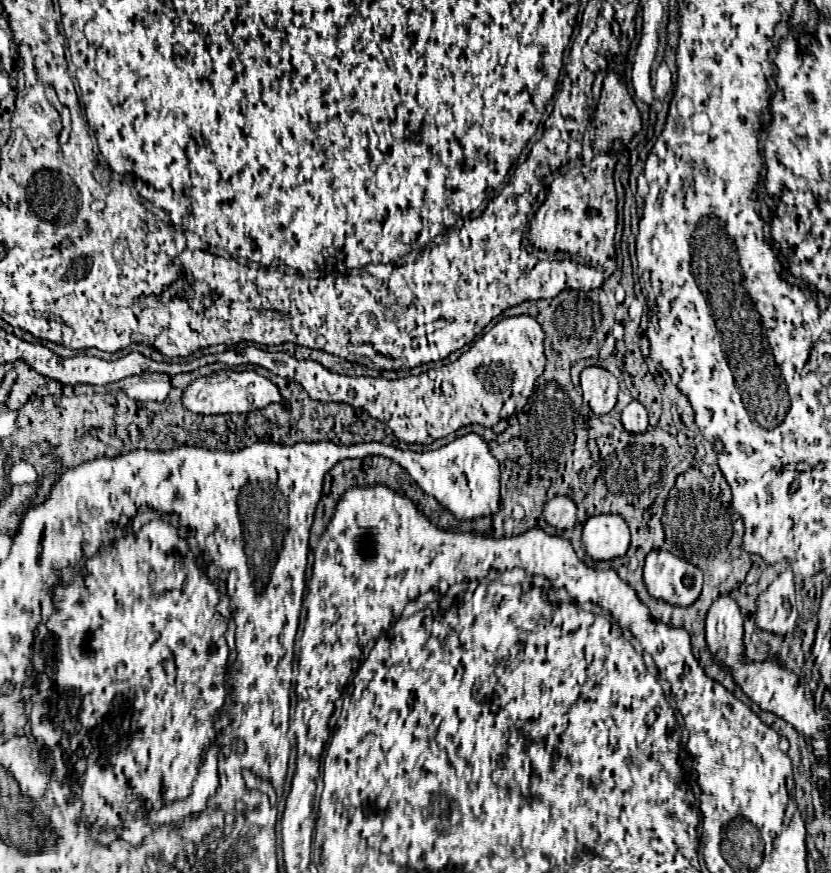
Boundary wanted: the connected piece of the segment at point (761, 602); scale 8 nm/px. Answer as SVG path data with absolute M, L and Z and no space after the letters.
M786 568L758 598L756 624L760 630L790 636L796 628L798 608L796 608L796 590L794 574Z

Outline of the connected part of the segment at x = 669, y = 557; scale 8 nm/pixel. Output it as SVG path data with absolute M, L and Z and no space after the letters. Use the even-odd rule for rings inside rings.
M650 550L644 564L648 592L674 606L690 606L702 590L702 572L668 550Z

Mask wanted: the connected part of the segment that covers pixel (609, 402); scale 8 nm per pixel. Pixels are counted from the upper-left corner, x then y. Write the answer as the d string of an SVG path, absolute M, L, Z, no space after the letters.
M588 366L580 374L584 400L590 404L594 414L608 414L616 404L618 380L600 366Z

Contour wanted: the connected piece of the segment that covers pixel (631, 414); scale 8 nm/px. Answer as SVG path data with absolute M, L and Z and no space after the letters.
M632 400L624 410L622 410L622 424L628 432L644 432L648 428L648 414L646 408L638 402Z

